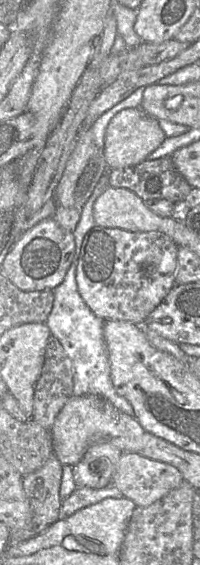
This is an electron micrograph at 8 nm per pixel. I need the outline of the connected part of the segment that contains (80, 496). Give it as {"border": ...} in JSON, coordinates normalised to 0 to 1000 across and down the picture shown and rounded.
{"border":[[[565,857],[510,865],[385,862],[385,865],[310,887],[300,919],[335,917],[410,899],[480,892],[530,881],[615,881],[610,871]]]}

